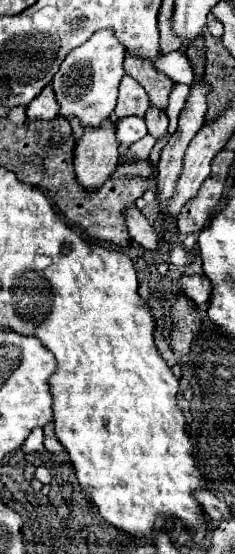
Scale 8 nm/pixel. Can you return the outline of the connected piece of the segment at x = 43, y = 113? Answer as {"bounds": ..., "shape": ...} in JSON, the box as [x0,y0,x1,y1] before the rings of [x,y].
{"bounds":[26,84,60,122],"shape":[[[48,84],[48,88],[44,88],[40,92],[40,96],[36,96],[36,100],[32,100],[28,104],[28,110],[26,110],[26,114],[32,122],[34,120],[52,120],[58,116],[58,112],[60,112],[60,108],[56,104],[56,96],[54,96],[54,90],[50,84]]]}

